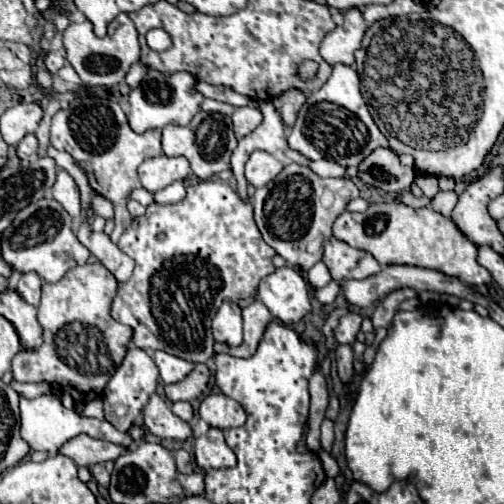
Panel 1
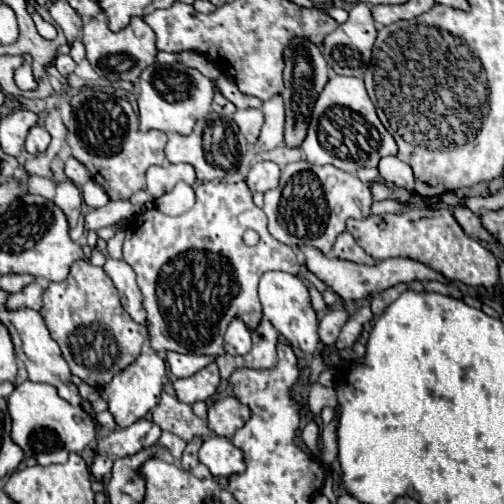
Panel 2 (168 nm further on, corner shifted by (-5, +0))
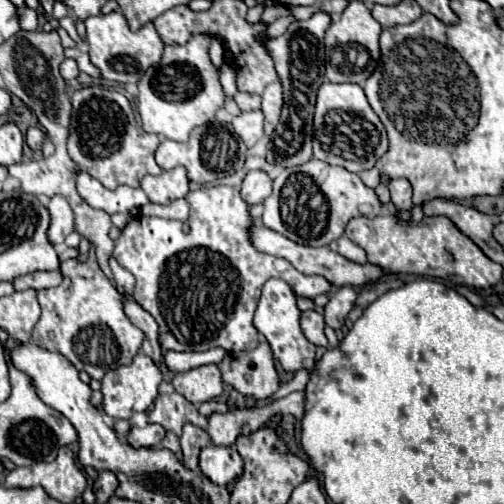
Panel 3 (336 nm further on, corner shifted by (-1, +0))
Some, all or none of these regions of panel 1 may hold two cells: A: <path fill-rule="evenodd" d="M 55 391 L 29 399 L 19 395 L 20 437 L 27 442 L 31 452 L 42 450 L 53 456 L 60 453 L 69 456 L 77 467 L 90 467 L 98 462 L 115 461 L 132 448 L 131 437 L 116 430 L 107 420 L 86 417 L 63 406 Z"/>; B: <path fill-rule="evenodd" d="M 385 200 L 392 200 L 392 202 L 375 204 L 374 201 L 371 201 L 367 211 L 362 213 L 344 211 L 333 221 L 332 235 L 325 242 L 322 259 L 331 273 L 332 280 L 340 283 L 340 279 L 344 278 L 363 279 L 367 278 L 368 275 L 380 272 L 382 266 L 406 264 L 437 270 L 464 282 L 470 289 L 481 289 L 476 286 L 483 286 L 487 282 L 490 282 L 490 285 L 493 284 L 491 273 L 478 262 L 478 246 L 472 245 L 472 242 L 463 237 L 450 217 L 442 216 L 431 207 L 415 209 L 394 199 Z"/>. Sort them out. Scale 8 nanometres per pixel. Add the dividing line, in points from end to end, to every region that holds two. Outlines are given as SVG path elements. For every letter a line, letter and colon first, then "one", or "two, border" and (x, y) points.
A: two, border (130, 448), (121, 442), (109, 441), (81, 433), (72, 437), (59, 452)
B: two, border (332, 235), (353, 247), (367, 251), (381, 266)

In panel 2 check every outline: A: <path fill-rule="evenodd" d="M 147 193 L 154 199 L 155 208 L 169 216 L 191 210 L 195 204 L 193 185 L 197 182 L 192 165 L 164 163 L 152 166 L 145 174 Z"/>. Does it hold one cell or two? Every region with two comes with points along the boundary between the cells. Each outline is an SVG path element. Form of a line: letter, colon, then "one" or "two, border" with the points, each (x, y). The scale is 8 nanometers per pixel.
A: two, border (192, 186), (180, 180), (166, 193), (154, 199)

